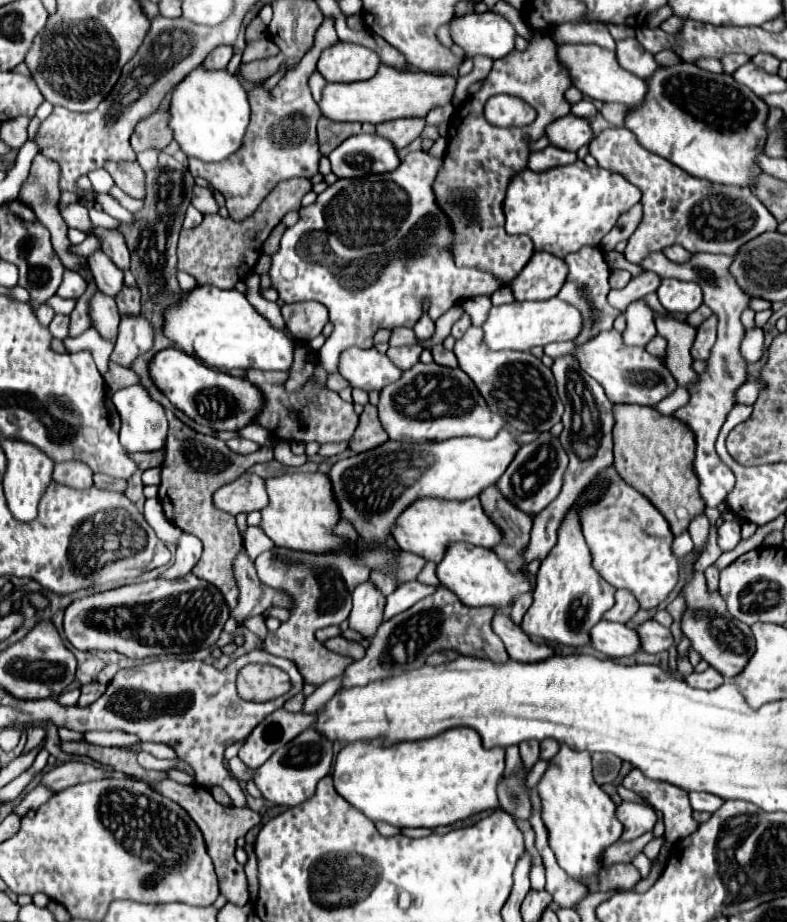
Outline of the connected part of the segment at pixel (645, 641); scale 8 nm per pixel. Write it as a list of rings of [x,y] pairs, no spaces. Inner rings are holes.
[[[654,619],[644,621],[636,629],[636,633],[640,635],[640,643],[642,643],[642,649],[646,653],[662,653],[662,651],[668,651],[674,645],[674,637],[672,637],[670,629],[660,625]]]

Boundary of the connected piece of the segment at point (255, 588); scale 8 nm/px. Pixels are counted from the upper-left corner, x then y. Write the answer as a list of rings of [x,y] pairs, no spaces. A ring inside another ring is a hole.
[[[242,549],[242,555],[234,559],[234,579],[238,583],[238,607],[230,613],[236,617],[238,625],[242,625],[242,619],[248,615],[262,615],[262,611],[270,605],[280,607],[280,597],[286,597],[262,585],[246,549]]]

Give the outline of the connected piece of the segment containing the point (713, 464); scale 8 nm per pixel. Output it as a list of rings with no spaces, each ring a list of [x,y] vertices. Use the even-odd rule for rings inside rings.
[[[662,253],[648,255],[642,261],[642,267],[646,271],[654,271],[660,277],[676,277],[680,281],[694,281],[702,287],[704,303],[718,315],[718,341],[712,347],[710,359],[708,359],[708,371],[700,375],[700,381],[690,387],[690,403],[674,413],[680,421],[684,421],[696,435],[696,459],[694,459],[694,473],[700,481],[700,491],[708,491],[708,475],[722,475],[716,481],[716,491],[730,491],[734,487],[734,473],[718,459],[718,453],[714,453],[714,441],[716,441],[716,425],[722,425],[726,421],[728,411],[734,405],[734,391],[744,383],[746,379],[746,361],[740,357],[740,341],[744,337],[744,325],[740,323],[740,313],[750,305],[750,295],[746,295],[738,283],[734,283],[734,277],[730,275],[730,263],[734,257],[730,255],[714,255],[714,253],[694,253],[690,261],[686,263],[672,263]]]

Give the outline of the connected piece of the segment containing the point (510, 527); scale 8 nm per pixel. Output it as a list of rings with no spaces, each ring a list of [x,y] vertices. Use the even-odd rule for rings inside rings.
[[[496,485],[484,489],[480,493],[480,501],[486,509],[486,515],[504,531],[504,539],[494,547],[494,551],[508,563],[510,571],[520,571],[522,559],[518,559],[518,555],[530,539],[532,519],[524,511],[514,507],[514,503],[510,503]]]

